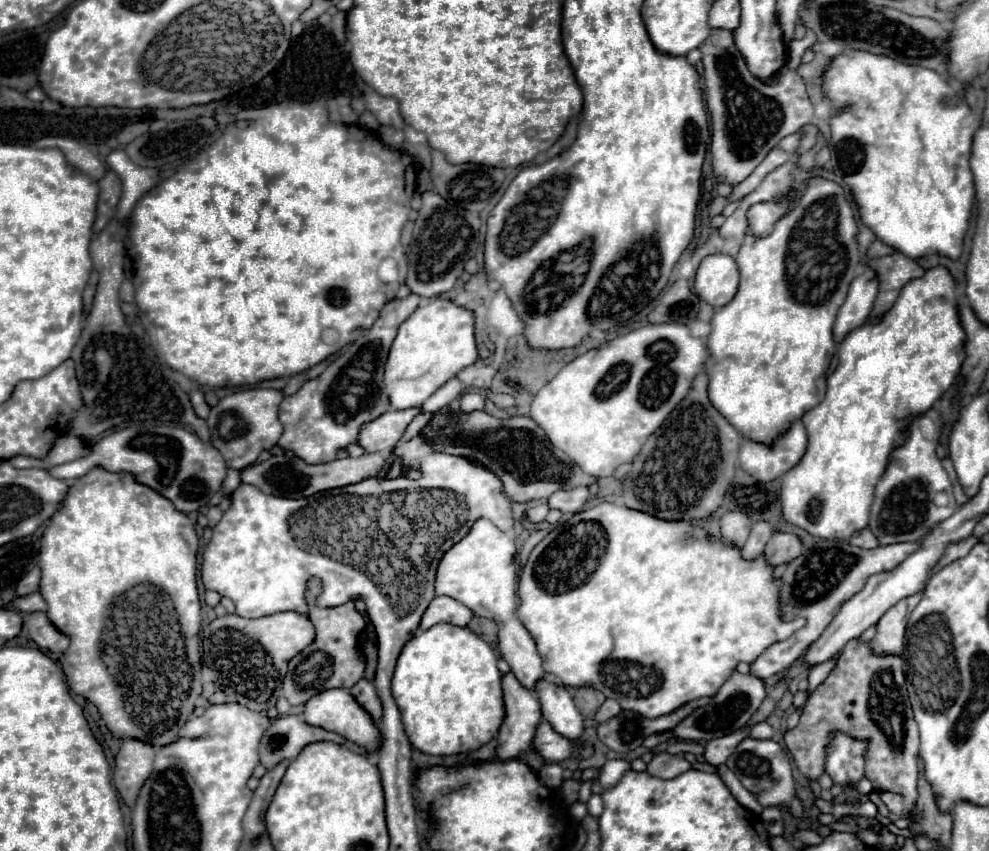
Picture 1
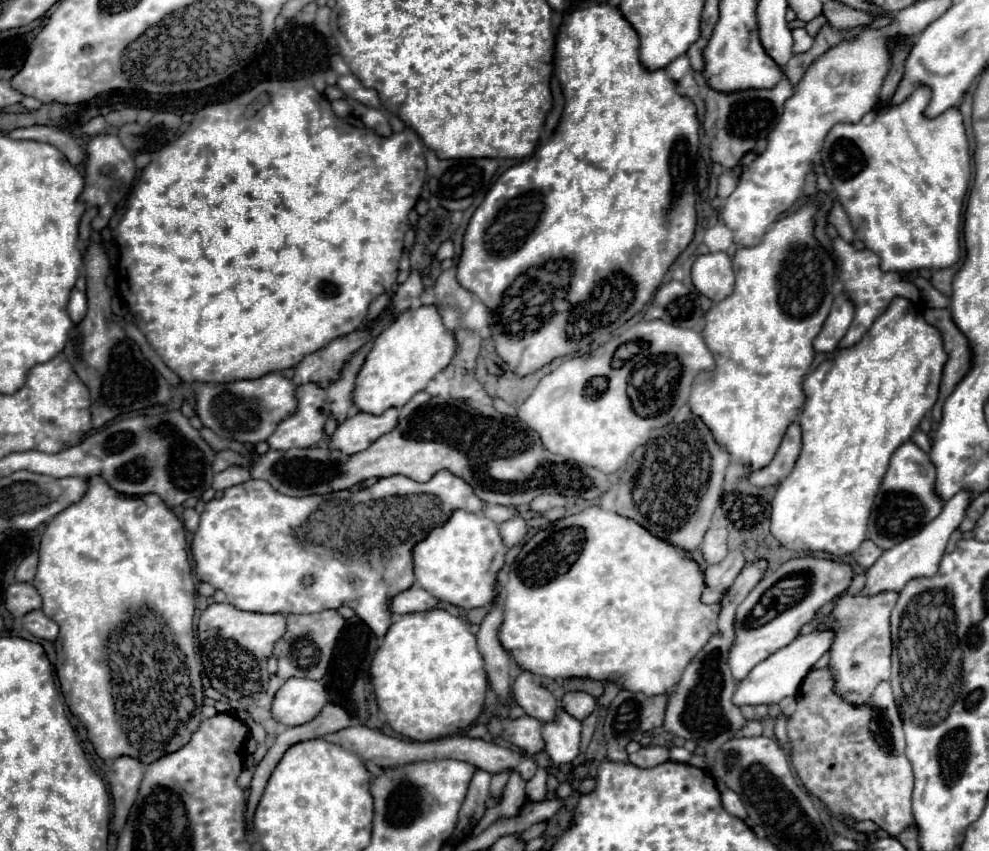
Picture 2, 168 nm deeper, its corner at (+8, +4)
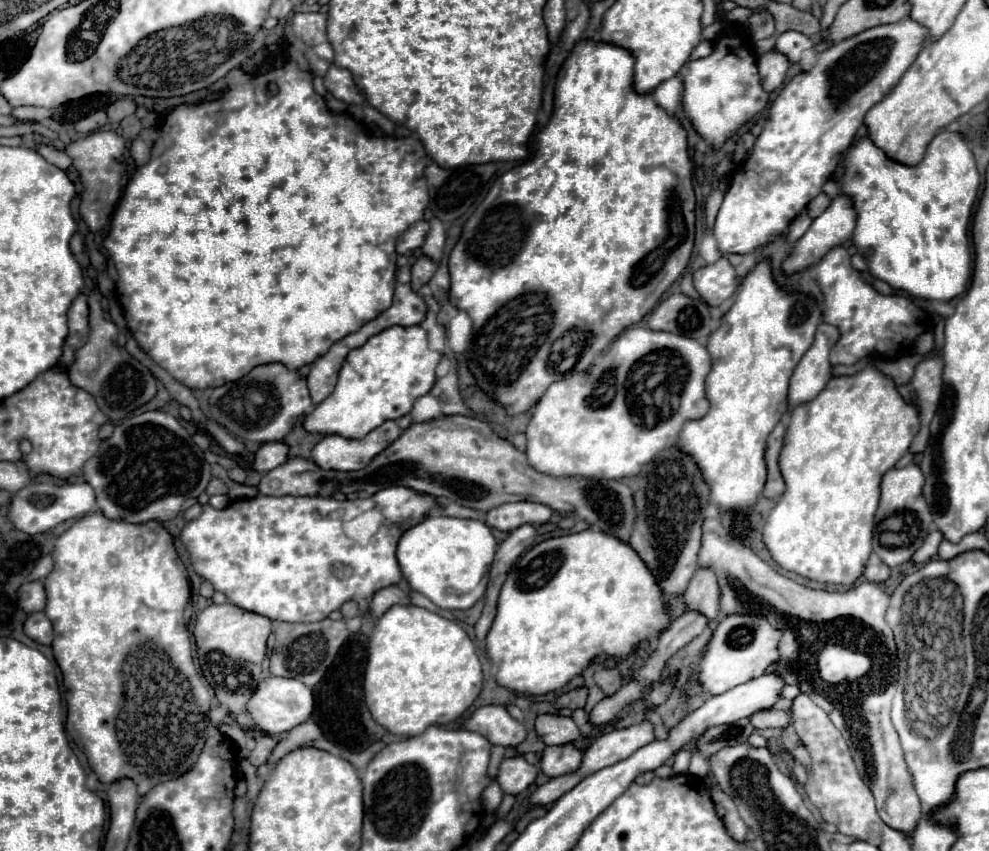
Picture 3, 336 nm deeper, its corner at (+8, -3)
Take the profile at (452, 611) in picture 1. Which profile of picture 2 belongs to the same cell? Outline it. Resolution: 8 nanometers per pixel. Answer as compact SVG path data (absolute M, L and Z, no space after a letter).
M415 586L403 594L399 594L395 600L393 600L393 614L417 614L417 612L427 612L427 610L433 610L437 608L439 604L439 598L431 596L427 590Z

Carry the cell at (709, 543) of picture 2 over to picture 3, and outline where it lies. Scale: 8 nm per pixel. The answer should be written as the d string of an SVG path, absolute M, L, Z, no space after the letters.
M701 569L695 571L695 575L683 595L683 603L687 609L705 615L709 621L713 621L721 615L717 579L713 579L713 571L701 571Z

